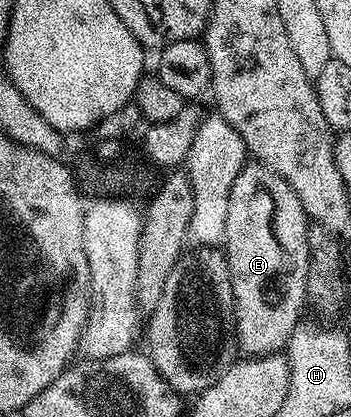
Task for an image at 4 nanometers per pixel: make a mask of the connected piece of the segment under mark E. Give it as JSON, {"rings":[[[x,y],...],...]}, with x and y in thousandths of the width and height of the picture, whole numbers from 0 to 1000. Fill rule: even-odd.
{"rings":[[[712,386],[689,403],[658,448],[635,597],[658,643],[675,827],[701,851],[741,854],[809,842],[821,832],[829,796],[860,770],[858,741],[872,741],[875,734],[869,693],[880,640],[883,540],[880,516],[818,432],[738,388]]]}

